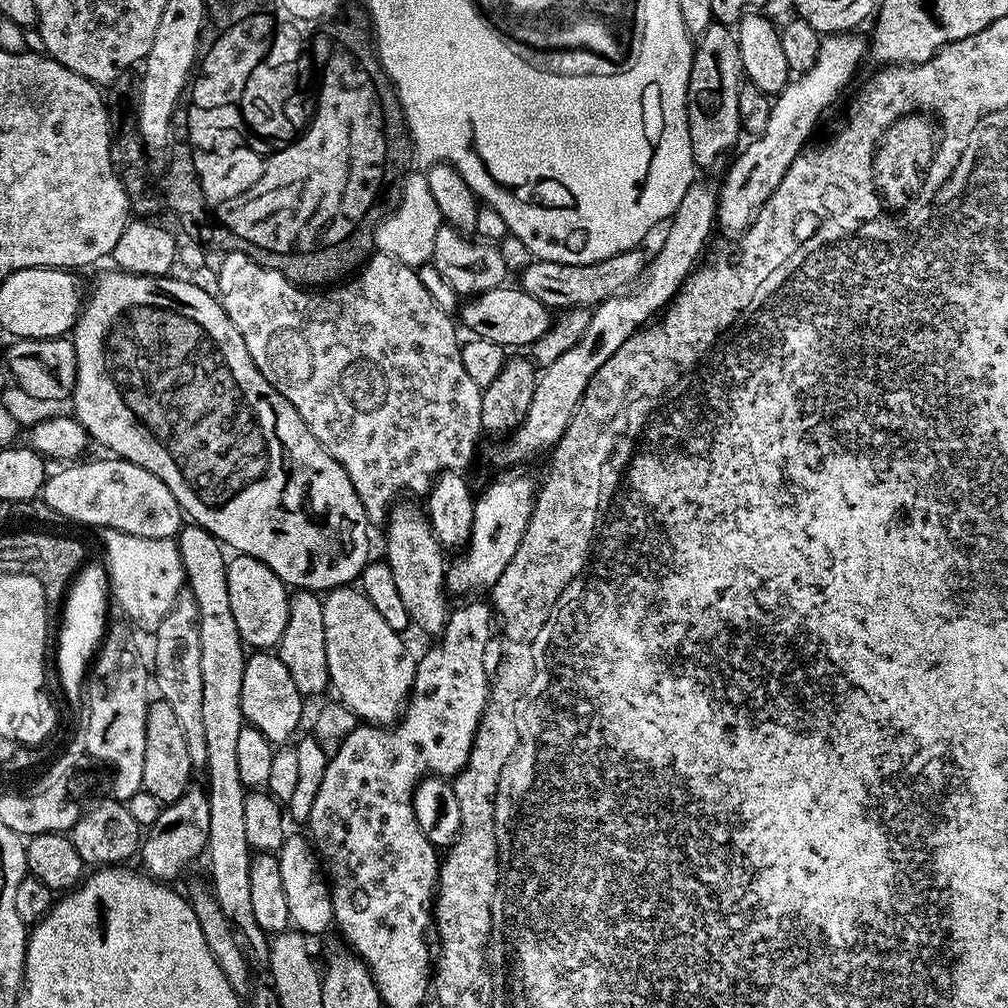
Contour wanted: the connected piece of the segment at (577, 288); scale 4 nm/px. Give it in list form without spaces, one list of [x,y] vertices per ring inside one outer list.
[[[639,247],[629,248],[627,252],[619,252],[610,258],[589,264],[563,264],[533,259],[532,264],[525,266],[518,284],[526,294],[532,295],[549,310],[591,310],[606,298],[618,296],[621,292],[631,289],[645,275],[646,256],[644,258],[640,251]]]

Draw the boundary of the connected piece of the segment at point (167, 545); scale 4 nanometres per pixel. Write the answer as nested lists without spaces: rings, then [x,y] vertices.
[[[113,528],[107,529],[104,536],[104,555],[106,561],[110,592],[120,603],[120,608],[140,628],[145,628],[148,634],[155,633],[156,628],[162,622],[162,618],[174,606],[176,596],[185,587],[184,563],[180,557],[180,549],[175,539],[151,540],[134,534],[119,532]]]

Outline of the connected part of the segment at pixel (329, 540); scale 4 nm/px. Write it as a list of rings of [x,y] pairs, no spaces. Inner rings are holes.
[[[111,271],[102,273],[96,280],[96,289],[89,296],[87,293],[76,318],[76,325],[70,333],[76,351],[76,384],[72,388],[70,405],[72,404],[71,411],[77,422],[88,431],[89,437],[95,443],[97,440],[102,447],[109,448],[113,457],[128,460],[162,478],[162,482],[170,486],[174,498],[180,503],[181,512],[189,521],[205,528],[221,545],[229,549],[232,547],[233,553],[258,558],[267,568],[274,570],[274,574],[279,580],[283,580],[285,585],[296,590],[327,594],[334,588],[343,588],[359,581],[360,571],[370,562],[370,525],[366,510],[346,470],[342,470],[342,466],[322,447],[318,438],[310,434],[298,410],[294,410],[294,406],[290,406],[290,402],[286,402],[286,398],[282,398],[282,394],[278,394],[278,390],[274,390],[270,382],[266,382],[258,366],[254,366],[254,358],[250,358],[250,350],[246,350],[246,342],[242,334],[238,334],[238,326],[230,322],[219,299],[200,290],[188,278],[175,280],[175,275],[172,274],[135,276],[133,272]]]

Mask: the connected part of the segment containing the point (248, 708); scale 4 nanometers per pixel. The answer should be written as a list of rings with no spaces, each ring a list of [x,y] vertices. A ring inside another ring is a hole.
[[[256,650],[245,659],[240,703],[242,714],[245,721],[251,727],[257,728],[273,746],[287,745],[301,731],[299,728],[300,719],[304,716],[304,704],[306,704],[305,697],[300,695],[298,686],[294,686],[294,678],[290,678],[290,670],[282,666],[279,655],[275,651]]]

